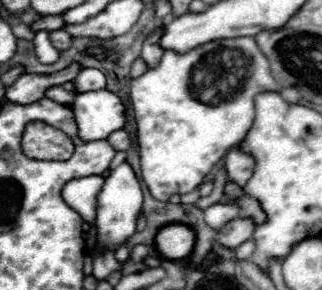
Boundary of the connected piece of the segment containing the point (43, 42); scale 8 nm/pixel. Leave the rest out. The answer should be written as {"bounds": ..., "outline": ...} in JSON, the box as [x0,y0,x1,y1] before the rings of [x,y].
{"bounds":[33,30,59,64],"outline":[[[45,30],[35,32],[33,44],[35,44],[35,54],[37,54],[37,58],[39,58],[41,64],[53,64],[53,62],[57,62],[59,50],[53,48],[53,44],[49,40],[49,34]]]}

